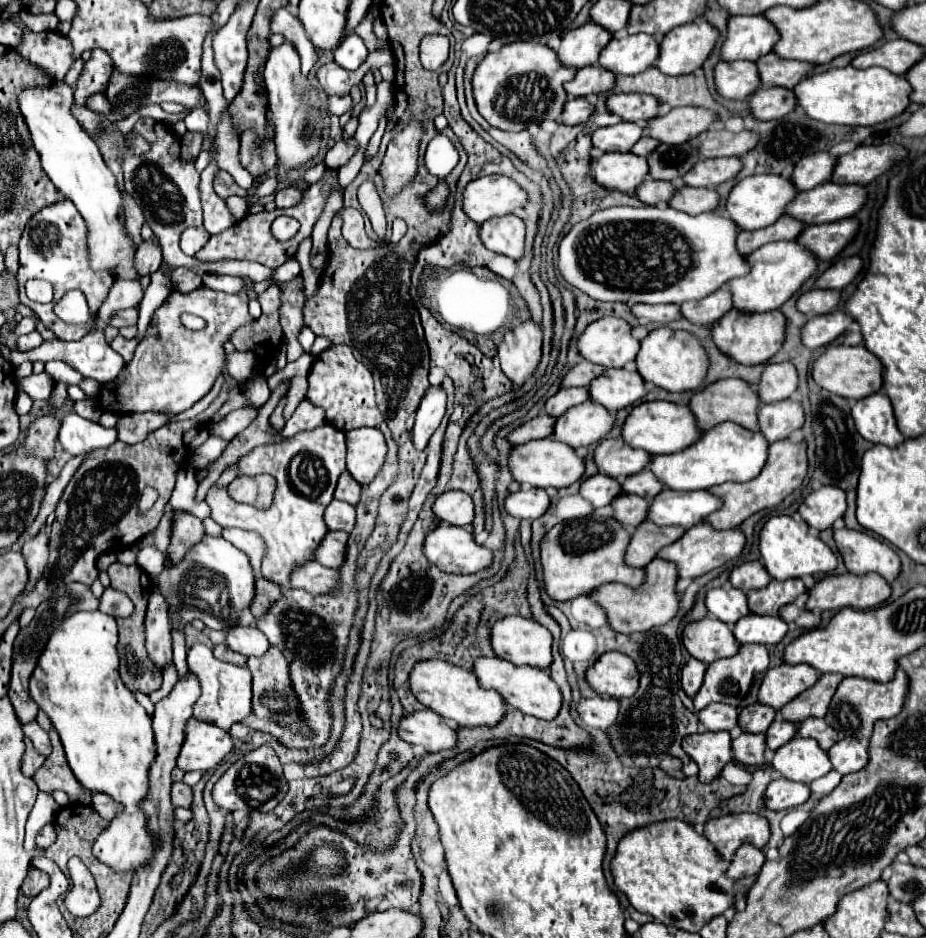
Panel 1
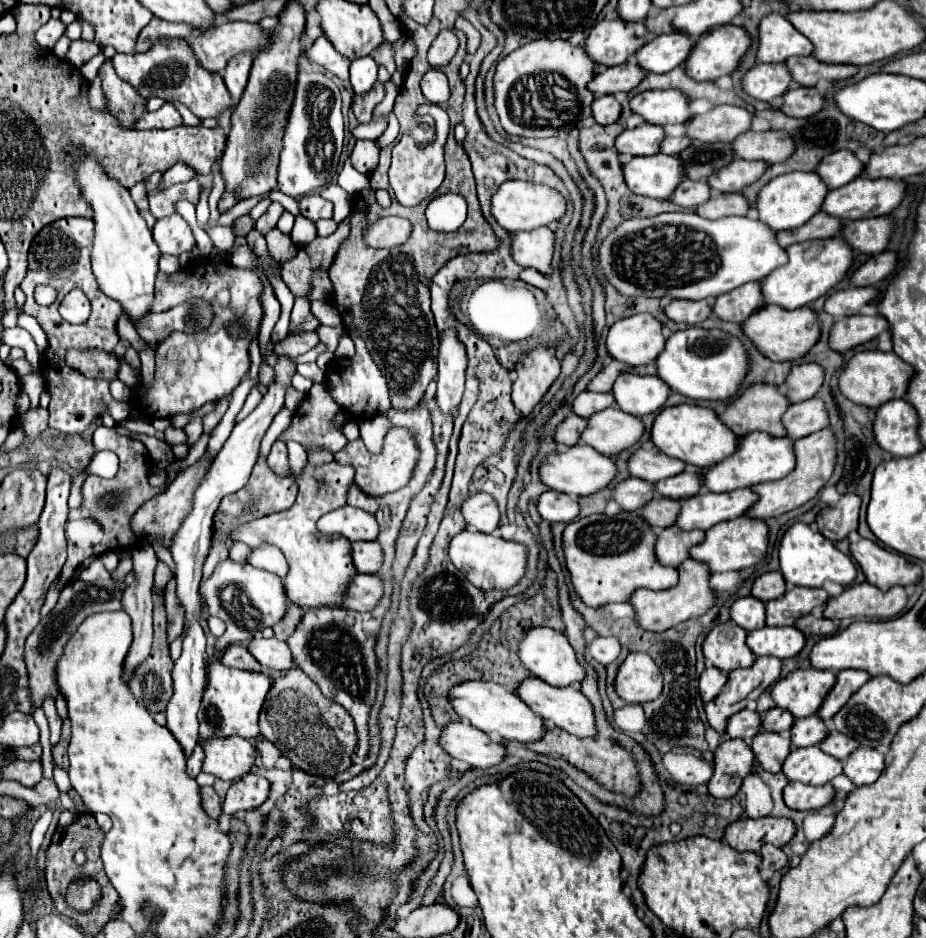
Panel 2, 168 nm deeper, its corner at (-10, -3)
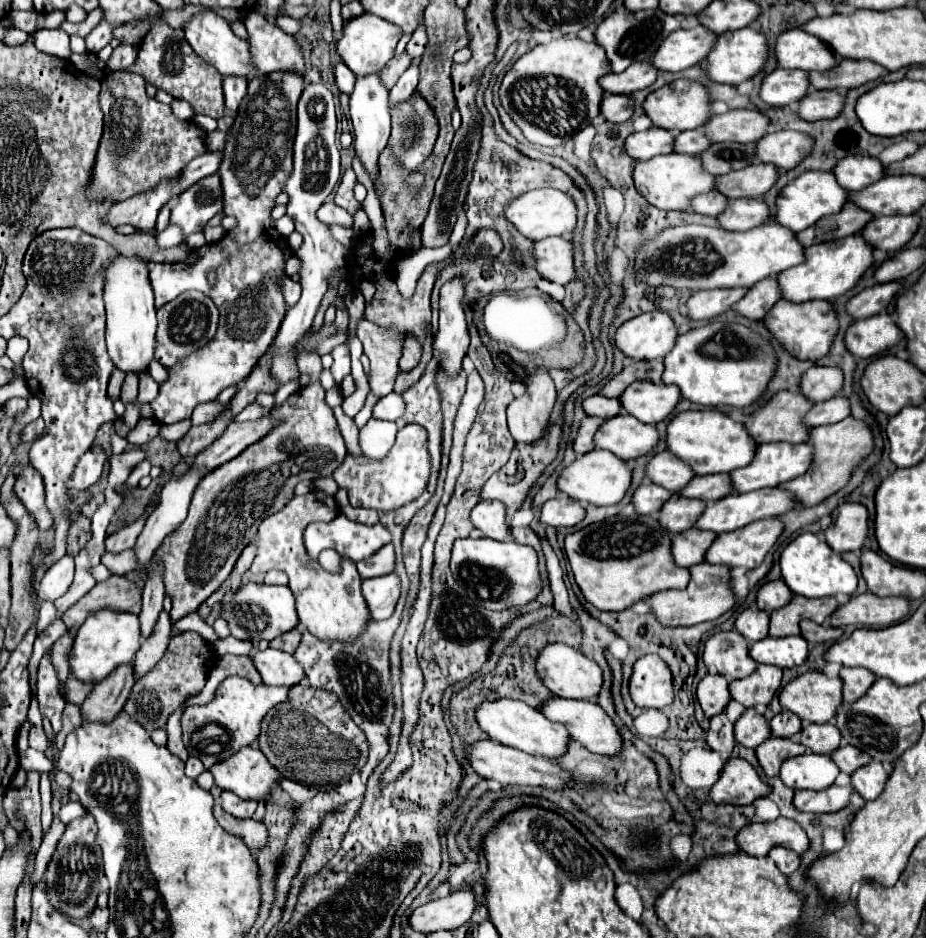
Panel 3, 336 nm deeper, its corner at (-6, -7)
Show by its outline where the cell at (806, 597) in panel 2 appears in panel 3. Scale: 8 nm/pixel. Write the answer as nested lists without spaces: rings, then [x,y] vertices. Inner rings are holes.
[[[794,595],[792,601],[776,611],[770,613],[770,635],[772,637],[786,637],[798,635],[798,623],[802,619],[810,619],[814,623],[824,623],[836,611],[838,603],[834,597],[810,599]]]

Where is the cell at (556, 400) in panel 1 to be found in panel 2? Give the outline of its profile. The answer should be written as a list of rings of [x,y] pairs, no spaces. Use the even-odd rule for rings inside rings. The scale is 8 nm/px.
[[[584,391],[580,393],[576,399],[574,399],[574,413],[580,415],[580,417],[590,417],[602,409],[608,409],[608,407],[614,407],[616,401],[614,401],[614,395],[612,393],[592,393],[592,391]]]

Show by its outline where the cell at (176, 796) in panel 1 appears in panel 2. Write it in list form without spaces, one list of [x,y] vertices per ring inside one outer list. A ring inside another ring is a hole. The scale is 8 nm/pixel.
[[[202,787],[202,805],[204,805],[204,811],[212,819],[222,817],[222,805],[220,805],[220,799],[218,799],[218,795],[216,795],[216,791],[212,787]]]

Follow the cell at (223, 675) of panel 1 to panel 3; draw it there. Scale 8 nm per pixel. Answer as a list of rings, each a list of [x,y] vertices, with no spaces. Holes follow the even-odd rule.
[[[228,677],[224,679],[214,699],[208,705],[190,705],[182,715],[182,731],[184,745],[190,755],[198,757],[204,767],[212,767],[218,761],[228,759],[240,747],[252,745],[260,733],[260,721],[270,707],[286,701],[288,687],[270,687],[270,685],[254,685],[244,677]]]

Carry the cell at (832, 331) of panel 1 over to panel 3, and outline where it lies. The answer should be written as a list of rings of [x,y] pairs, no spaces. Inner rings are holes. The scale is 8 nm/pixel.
[[[880,313],[868,319],[854,321],[844,333],[844,345],[854,357],[874,357],[882,349],[896,345],[902,339],[902,331],[896,327],[888,313]]]

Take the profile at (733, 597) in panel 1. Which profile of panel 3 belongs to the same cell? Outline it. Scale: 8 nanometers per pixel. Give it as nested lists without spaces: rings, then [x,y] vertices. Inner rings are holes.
[[[748,607],[736,617],[736,629],[748,641],[760,641],[768,635],[768,621],[770,621],[770,615],[766,611]]]

